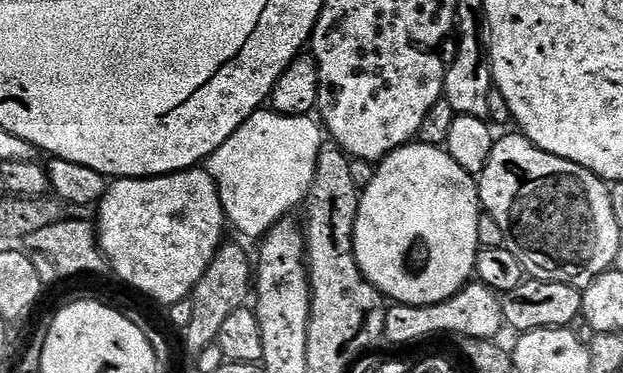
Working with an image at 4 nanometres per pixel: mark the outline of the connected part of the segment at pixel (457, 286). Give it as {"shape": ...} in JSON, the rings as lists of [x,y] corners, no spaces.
{"shape":[[[412,140],[376,165],[373,184],[361,192],[355,221],[355,255],[359,267],[392,303],[432,306],[443,302],[472,281],[475,258],[481,249],[478,242],[480,213],[476,175],[465,172],[444,147]]]}

